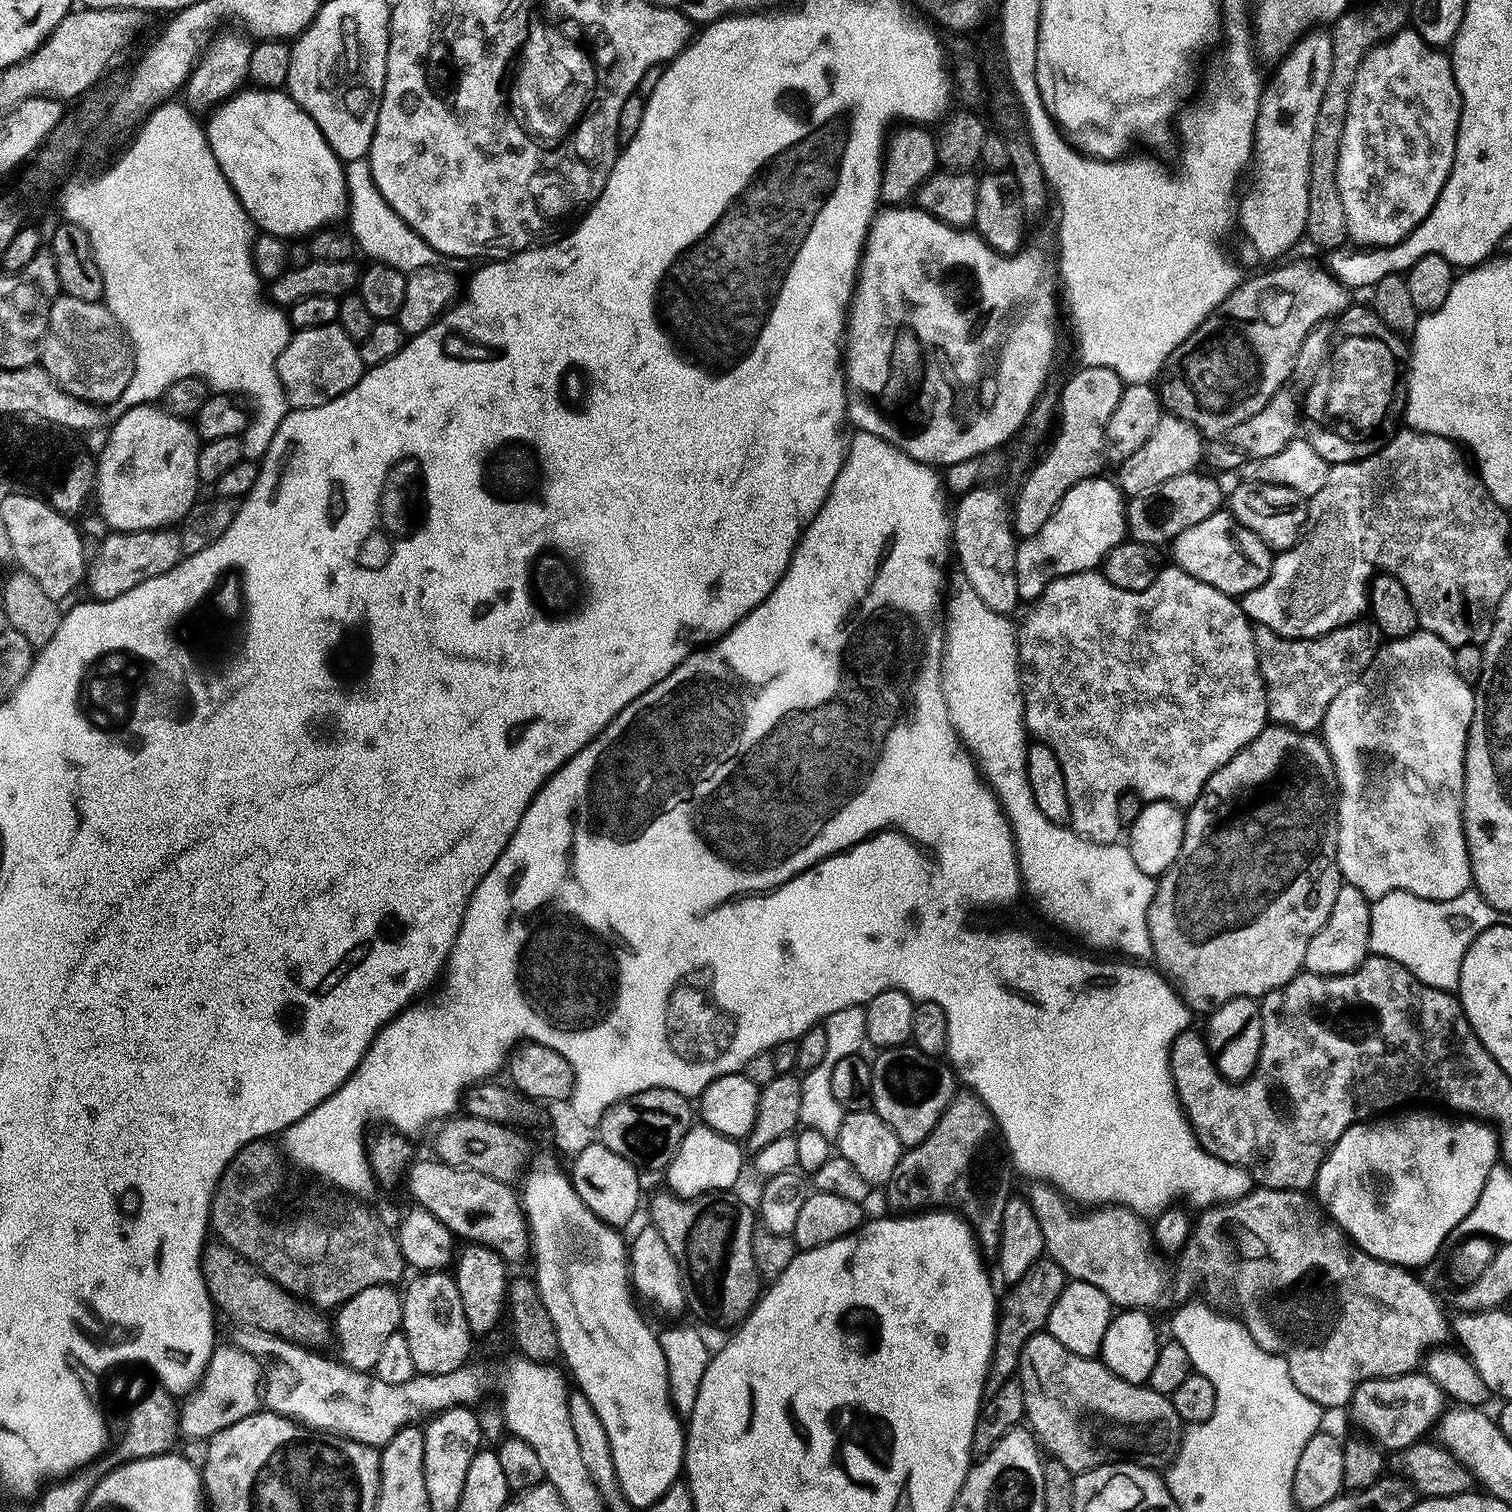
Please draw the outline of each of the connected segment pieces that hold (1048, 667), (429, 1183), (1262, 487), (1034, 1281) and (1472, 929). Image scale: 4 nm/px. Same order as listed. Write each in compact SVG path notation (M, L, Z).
M1168 566L1161 567L1156 581L1141 592L1131 592L1130 590L1122 590L1118 586L1114 586L1104 576L1103 571L1100 570L1075 572L1069 576L1060 576L1054 582L1050 582L1050 586L1046 586L1046 590L1042 590L1039 598L1031 601L1029 608L1032 609L1025 614L1024 621L1019 621L1016 634L1016 649L1018 650L1018 658L1020 659L1020 693L1024 699L1024 726L1028 729L1029 737L1035 738L1039 743L1050 746L1050 750L1054 750L1054 758L1058 758L1058 766L1062 766L1062 778L1066 778L1066 798L1068 799L1067 823L1070 825L1072 831L1080 835L1082 839L1089 840L1092 844L1114 844L1121 839L1120 795L1127 788L1132 792L1137 792L1142 798L1141 801L1144 802L1150 800L1168 800L1172 804L1190 806L1200 797L1209 778L1222 766L1226 766L1226 762L1230 762L1230 758L1234 758L1234 754L1238 754L1238 750L1242 750L1250 742L1254 742L1254 738L1258 738L1260 731L1269 723L1264 679L1260 677L1260 663L1256 657L1256 638L1248 615L1240 609L1239 603L1233 597L1227 596L1222 590L1214 590L1214 586L1206 586L1206 582L1198 582L1198 578L1186 574L1180 568L1175 566L1169 566L1169 568Z
M435 1158L419 1160L410 1163L407 1167L408 1192L416 1199L413 1201L419 1207L430 1210L430 1214L434 1214L434 1218L438 1218L438 1222L442 1222L442 1226L450 1229L453 1237L460 1239L461 1236L464 1242L485 1244L487 1248L493 1248L505 1262L520 1260L523 1256L529 1255L528 1226L524 1219L524 1210L520 1207L517 1189L512 1189L511 1183L498 1178L490 1178L486 1174L478 1174L474 1170L462 1170L449 1164L441 1164Z
M1241 479L1240 485L1231 490L1226 500L1227 511L1246 530L1254 530L1258 538L1273 553L1279 554L1293 548L1302 539L1308 522L1309 497L1298 494L1298 490L1290 490L1290 486L1274 486L1274 482L1254 482Z
M1042 1258L1034 1262L1030 1270L1026 1270L1026 1274L1018 1283L1007 1289L1008 1293L1005 1296L1003 1293L998 1304L996 1337L992 1347L988 1376L984 1379L985 1393L996 1392L1007 1380L1017 1375L1022 1346L1035 1332L1045 1327L1046 1317L1050 1314L1054 1302L1058 1300L1058 1294L1062 1294L1065 1283L1066 1277L1062 1266L1058 1266L1058 1262L1054 1262L1051 1258Z
M1475 890L1463 892L1458 894L1458 898L1449 900L1427 900L1409 892L1391 892L1372 904L1372 913L1368 919L1368 947L1375 955L1385 956L1406 966L1406 970L1413 972L1423 984L1429 984L1431 988L1452 990L1459 985L1462 958L1466 958L1466 950L1474 938L1478 938L1482 930L1490 930L1496 924L1507 924L1509 920L1509 913L1490 906L1490 902L1486 902L1486 898L1482 898L1482 894Z

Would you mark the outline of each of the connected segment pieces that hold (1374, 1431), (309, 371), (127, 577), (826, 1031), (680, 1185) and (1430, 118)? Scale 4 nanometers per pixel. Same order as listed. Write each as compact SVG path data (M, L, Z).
M1415 1372L1415 1373L1408 1373L1406 1375L1400 1375L1400 1376L1389 1376L1389 1377L1384 1377L1382 1379L1368 1379L1366 1382L1362 1382L1359 1384L1359 1386L1357 1386L1355 1388L1355 1392L1352 1395L1352 1399L1349 1400L1348 1403L1348 1411L1350 1410L1351 1414L1352 1414L1352 1418L1353 1420L1366 1432L1366 1433L1377 1445L1380 1445L1385 1451L1388 1452L1393 1452L1396 1451L1398 1449L1404 1449L1404 1448L1408 1448L1410 1445L1415 1444L1417 1442L1417 1440L1421 1439L1427 1432L1425 1432L1429 1427L1430 1429L1438 1422L1438 1420L1440 1419L1440 1417L1442 1416L1443 1412L1445 1411L1446 1408L1446 1397L1443 1391L1441 1391L1441 1389L1439 1388L1439 1386L1437 1386L1436 1383L1433 1382L1432 1379L1430 1379L1430 1377L1424 1375L1424 1373L1422 1372Z
M339 323L293 331L286 350L278 354L278 378L286 390L289 409L326 406L334 398L346 394L362 379L366 366L360 357L357 341L351 340Z
M155 528L153 532L113 532L109 531L98 547L98 552L86 568L86 588L93 601L113 600L158 574L166 574L182 559L179 531Z
M855 1004L846 1010L834 1010L822 1022L822 1035L826 1038L826 1054L822 1062L813 1069L805 1071L800 1081L800 1124L810 1130L822 1134L822 1138L835 1141L838 1130L842 1130L844 1111L838 1102L834 1102L834 1094L830 1091L830 1070L838 1058L857 1055L860 1047L865 1047L864 1010L861 1005Z
M703 1122L688 1129L682 1138L672 1161L666 1166L668 1172L667 1191L675 1196L702 1196L705 1194L720 1194L740 1176L744 1168L745 1153L740 1153L741 1145L728 1136L710 1130Z
M1401 30L1365 54L1350 90L1336 167L1338 198L1342 198L1342 210L1346 210L1348 239L1353 245L1385 248L1397 244L1428 217L1448 181L1459 125L1460 91L1456 89L1452 61L1441 49L1425 44L1415 30Z

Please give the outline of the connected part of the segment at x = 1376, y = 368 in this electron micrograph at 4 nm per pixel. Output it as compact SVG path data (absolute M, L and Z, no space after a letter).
M1335 340L1332 341L1331 352L1327 356L1327 360L1334 364L1334 370L1330 368L1330 412L1332 418L1340 418L1340 424L1344 422L1344 418L1348 418L1348 422L1352 424L1370 424L1370 426L1362 426L1366 430L1366 438L1370 434L1381 431L1389 419L1384 410L1394 410L1398 404L1398 394L1402 392L1402 377L1396 373L1396 364L1390 362L1388 352L1370 340Z

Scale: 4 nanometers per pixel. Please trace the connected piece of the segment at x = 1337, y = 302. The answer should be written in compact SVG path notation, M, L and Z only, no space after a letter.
M1292 260L1289 264L1283 264L1269 267L1272 268L1269 272L1260 272L1257 276L1250 277L1249 280L1247 277L1184 339L1184 343L1176 348L1174 355L1171 357L1170 369L1172 368L1172 377L1165 382L1164 388L1162 387L1163 407L1171 410L1175 415L1181 416L1183 420L1189 420L1199 430L1201 436L1205 438L1215 438L1226 434L1226 430L1231 430L1233 426L1238 426L1238 422L1246 422L1246 418L1251 418L1252 415L1258 414L1258 410L1262 410L1262 406L1266 406L1266 402L1270 402L1270 398L1274 398L1276 391L1285 387L1291 381L1295 355L1298 354L1298 350L1301 349L1302 342L1310 334L1310 330L1314 326L1318 326L1319 323L1339 317L1340 313L1349 307L1349 289L1345 288L1339 280L1329 275L1327 271L1321 270L1319 272L1308 260Z

